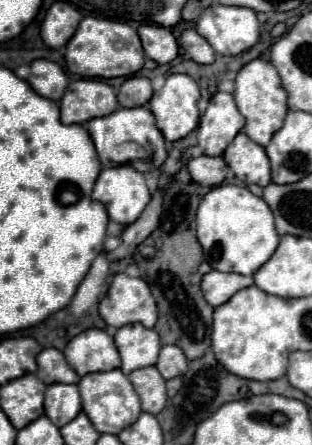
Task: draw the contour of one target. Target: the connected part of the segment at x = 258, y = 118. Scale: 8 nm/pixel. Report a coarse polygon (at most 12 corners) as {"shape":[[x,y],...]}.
{"shape":[[261,58],[235,78],[243,132],[267,146],[283,126],[287,92]]}

